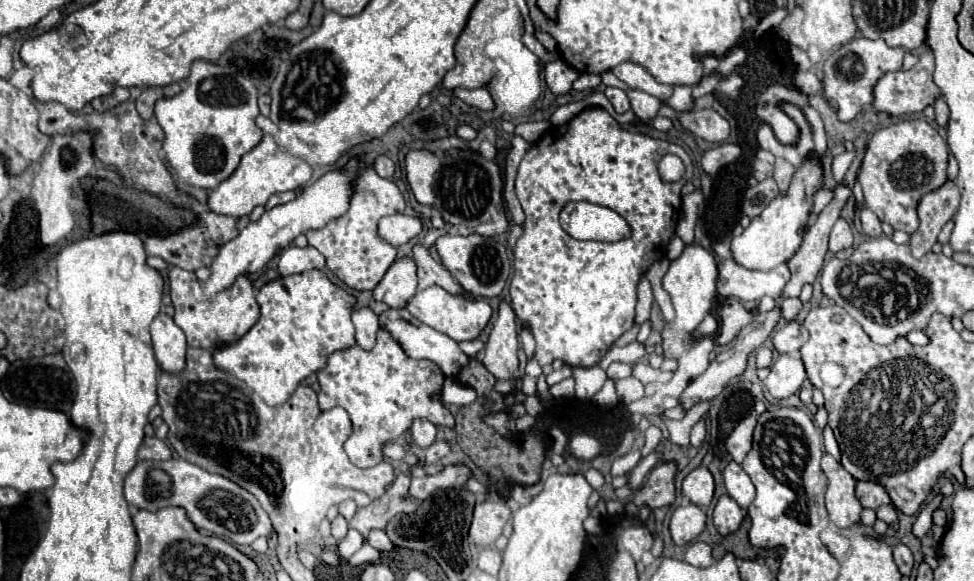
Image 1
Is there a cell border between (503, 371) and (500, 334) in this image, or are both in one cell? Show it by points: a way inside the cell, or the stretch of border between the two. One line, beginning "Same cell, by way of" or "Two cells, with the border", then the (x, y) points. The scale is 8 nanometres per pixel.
Same cell, by way of (493, 356)

